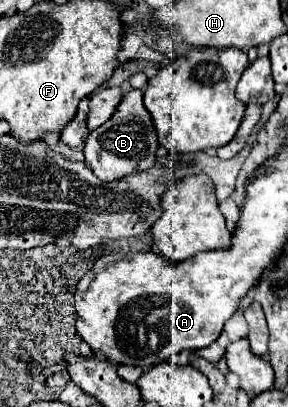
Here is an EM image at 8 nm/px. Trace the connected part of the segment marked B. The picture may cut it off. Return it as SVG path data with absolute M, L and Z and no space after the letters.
M132 89L126 93L110 121L94 129L86 143L84 143L84 157L92 173L102 179L102 181L118 181L126 175L138 173L138 171L148 171L156 163L156 149L158 149L158 139L156 131L152 125L152 117L146 111L142 103L142 91Z

